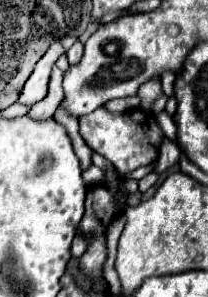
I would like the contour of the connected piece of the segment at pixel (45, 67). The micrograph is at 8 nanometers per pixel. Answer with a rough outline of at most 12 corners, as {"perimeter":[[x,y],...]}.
{"perimeter":[[55,41],[33,75],[27,79],[19,103],[33,105],[47,95],[55,61],[65,53]]}

